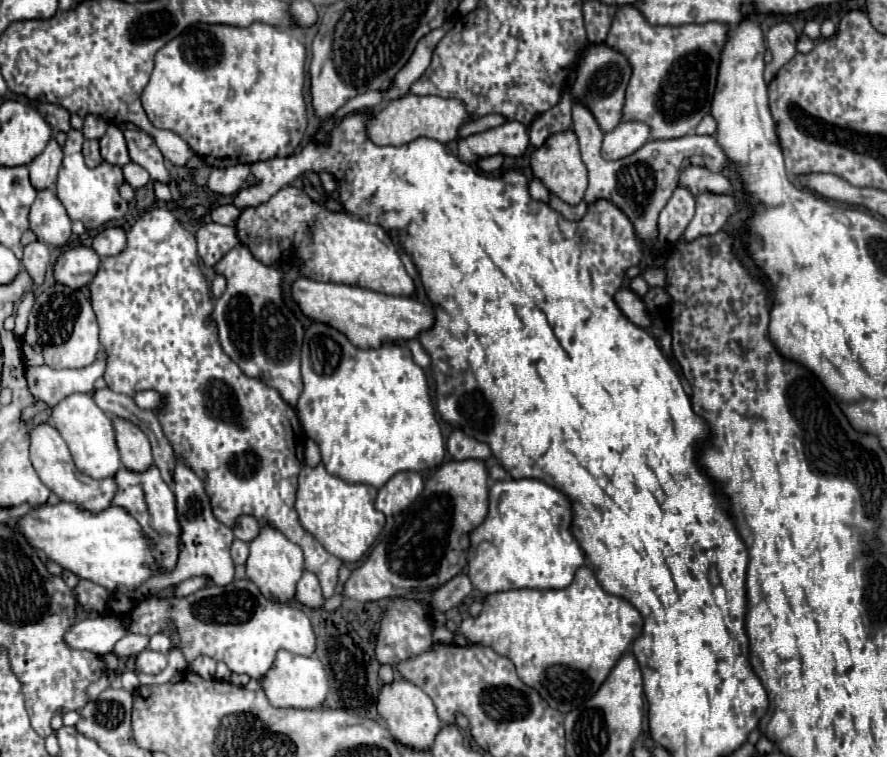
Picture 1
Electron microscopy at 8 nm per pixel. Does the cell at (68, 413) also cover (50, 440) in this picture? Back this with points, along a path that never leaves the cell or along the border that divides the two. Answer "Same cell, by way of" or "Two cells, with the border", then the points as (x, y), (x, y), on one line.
Two cells, with the border (49, 421), (59, 431), (59, 435), (61, 435), (69, 448), (75, 467), (81, 473), (98, 480), (114, 477)

